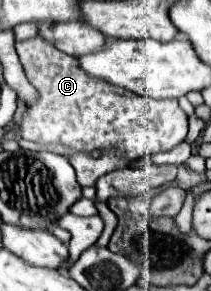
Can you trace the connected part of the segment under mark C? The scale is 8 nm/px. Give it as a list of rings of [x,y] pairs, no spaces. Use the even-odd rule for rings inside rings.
[[[41,36],[17,42],[17,54],[27,80],[41,96],[35,106],[27,108],[21,136],[41,144],[61,142],[75,148],[79,154],[69,158],[69,162],[77,172],[79,184],[95,186],[103,174],[131,166],[133,160],[143,156],[171,150],[185,140],[187,114],[179,108],[177,100],[137,96],[121,86],[93,78],[79,66],[75,56],[57,50]],[[93,150],[101,150],[101,156],[95,160],[89,158]]]

